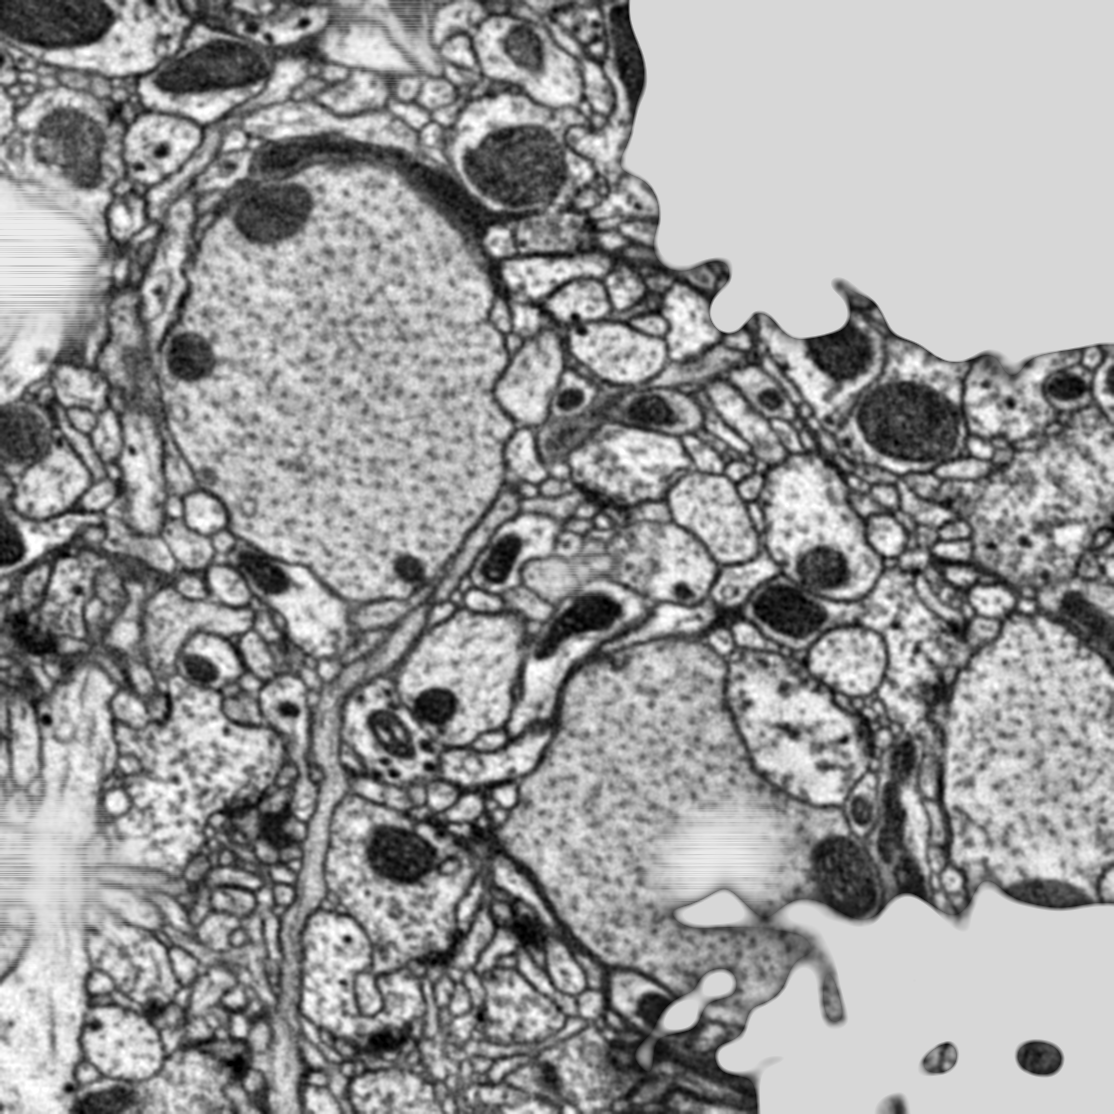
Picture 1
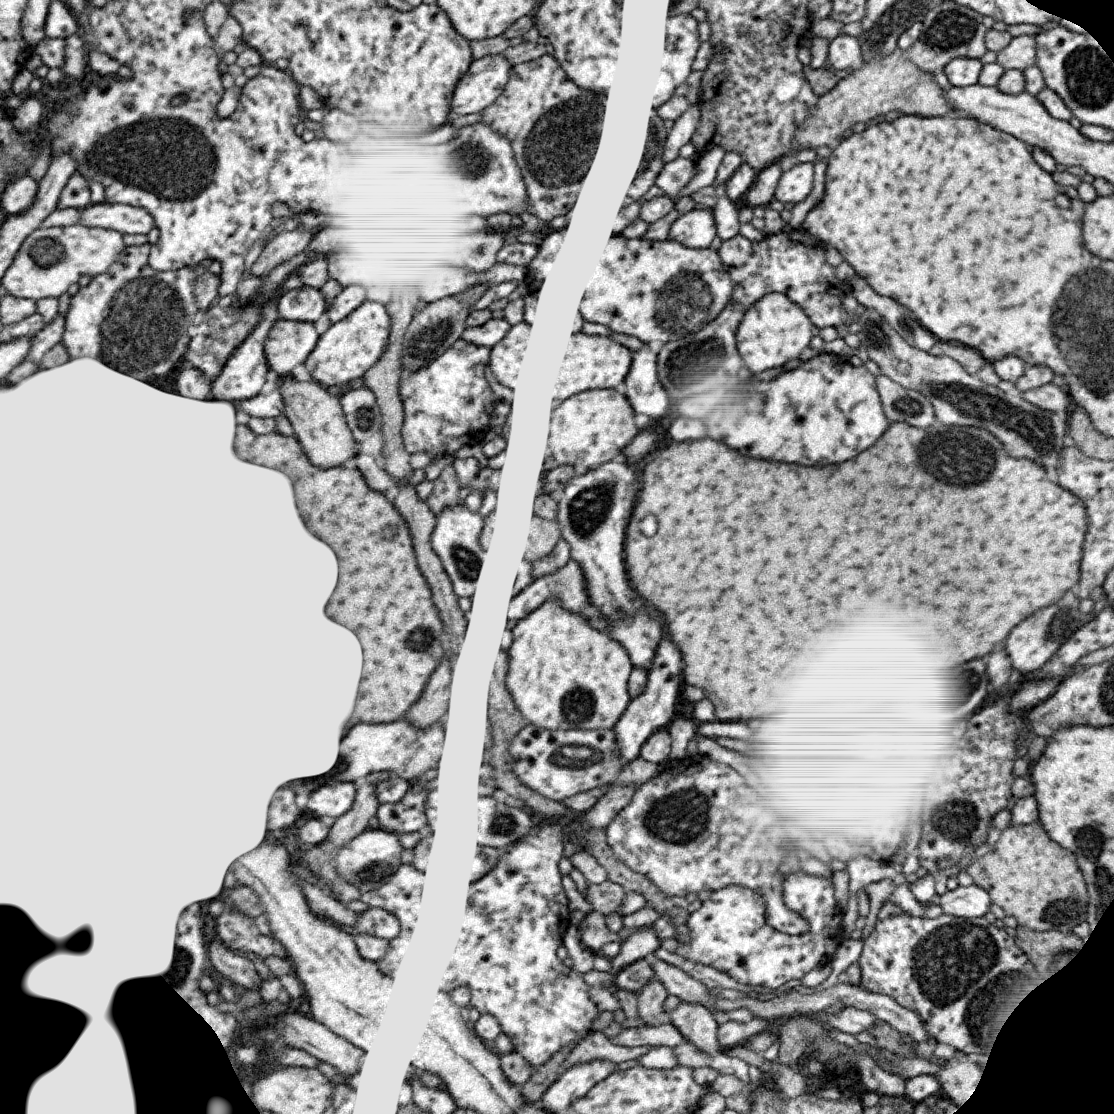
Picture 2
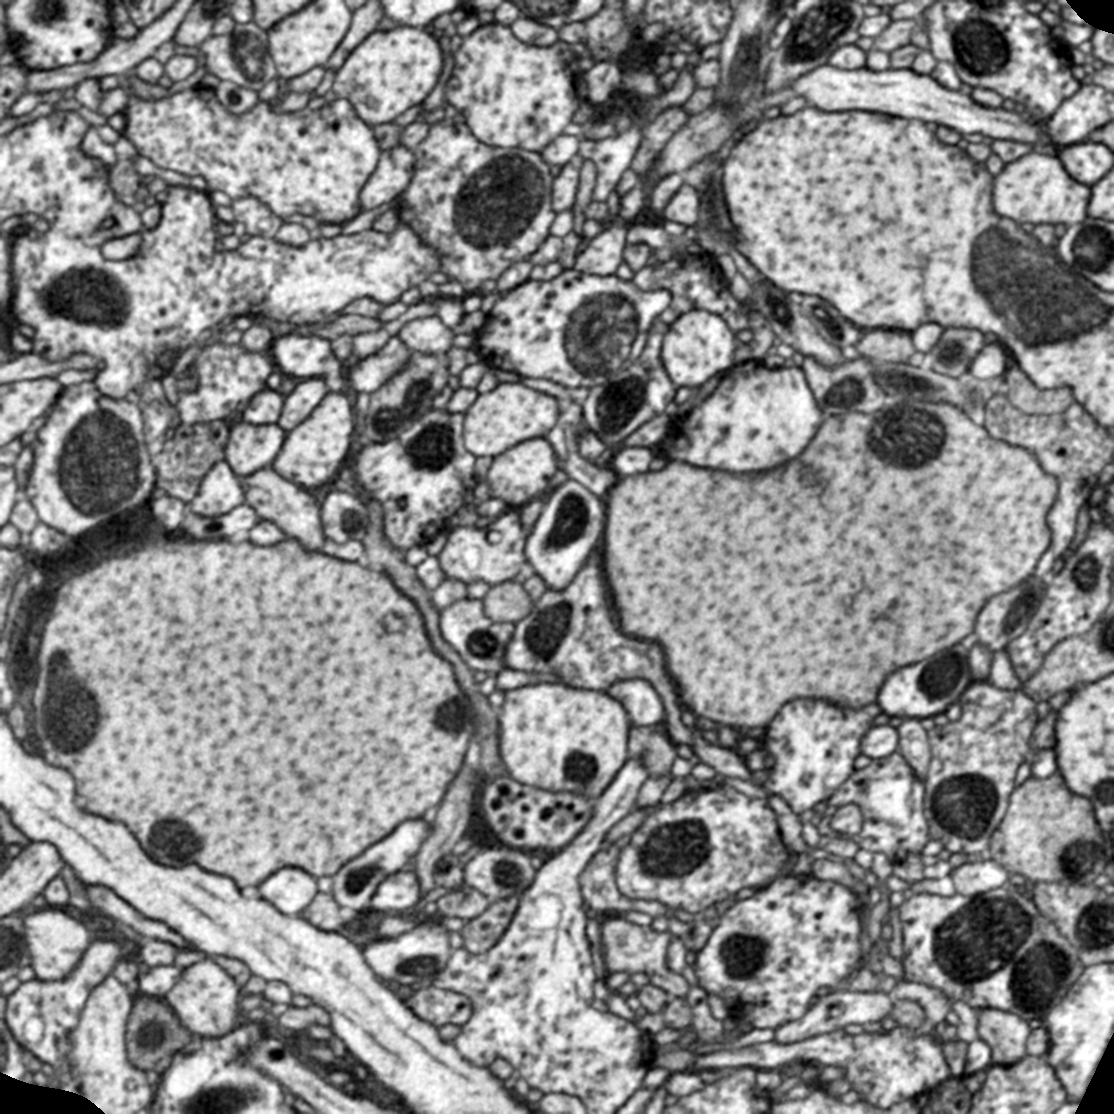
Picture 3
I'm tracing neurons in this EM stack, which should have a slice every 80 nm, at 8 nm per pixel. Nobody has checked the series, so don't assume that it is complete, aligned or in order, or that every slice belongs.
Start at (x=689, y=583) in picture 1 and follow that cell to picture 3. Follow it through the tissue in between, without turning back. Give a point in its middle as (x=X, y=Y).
(x=516, y=477)

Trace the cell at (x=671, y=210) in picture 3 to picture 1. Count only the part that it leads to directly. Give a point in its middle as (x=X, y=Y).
(x=990, y=601)

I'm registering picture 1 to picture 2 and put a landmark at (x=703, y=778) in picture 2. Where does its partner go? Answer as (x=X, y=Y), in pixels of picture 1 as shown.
(x=441, y=850)

